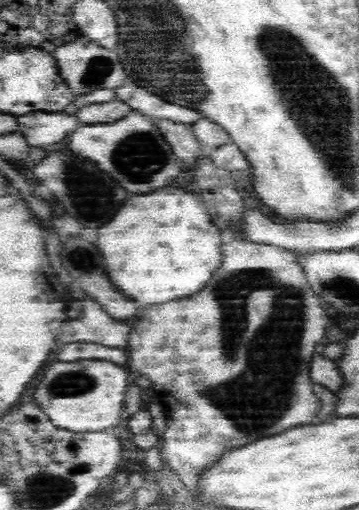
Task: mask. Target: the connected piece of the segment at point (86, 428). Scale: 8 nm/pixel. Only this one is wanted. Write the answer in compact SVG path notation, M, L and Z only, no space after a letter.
M108 360L59 361L43 373L33 397L57 428L77 433L108 431L124 417L124 396L129 383L127 370Z

